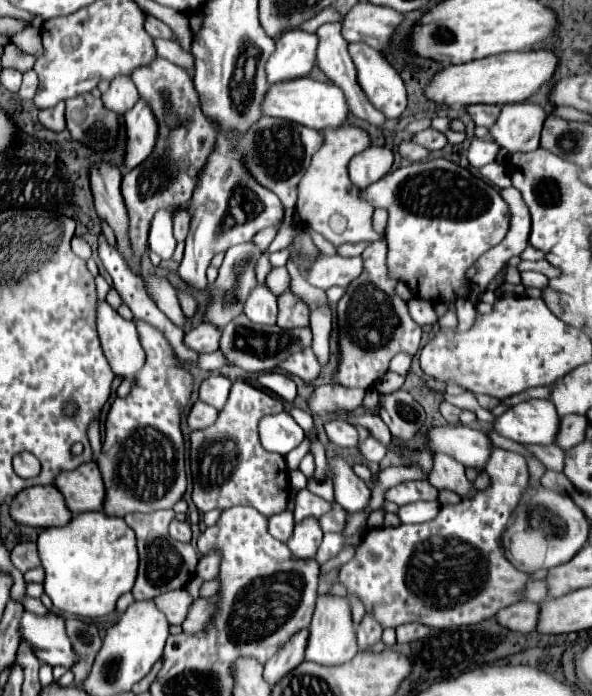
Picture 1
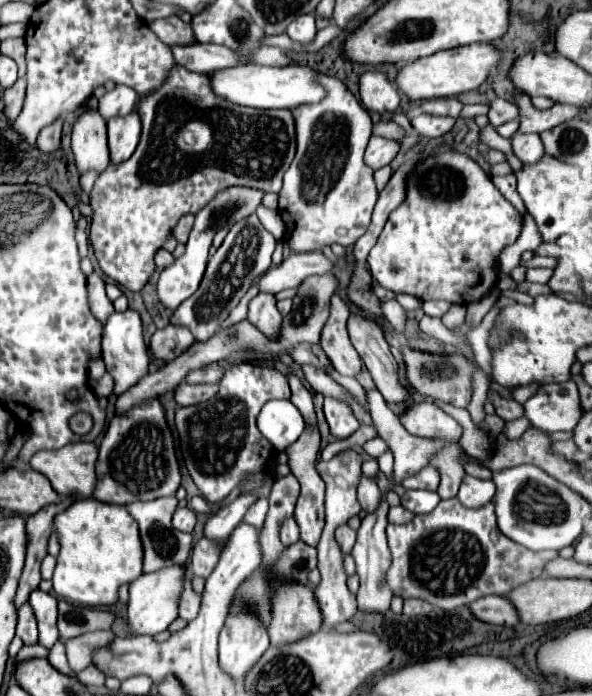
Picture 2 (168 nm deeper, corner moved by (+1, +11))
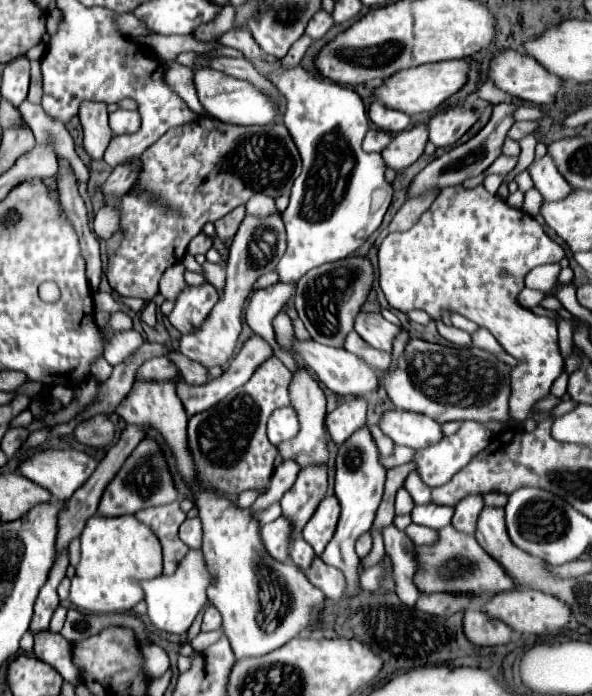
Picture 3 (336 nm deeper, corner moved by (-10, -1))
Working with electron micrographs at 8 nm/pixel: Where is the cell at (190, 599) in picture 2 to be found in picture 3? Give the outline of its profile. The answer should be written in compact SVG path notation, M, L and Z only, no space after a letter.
M209 606L203 614L203 624L201 624L201 632L209 632L209 630L219 630L221 628L221 616L219 610L215 606Z

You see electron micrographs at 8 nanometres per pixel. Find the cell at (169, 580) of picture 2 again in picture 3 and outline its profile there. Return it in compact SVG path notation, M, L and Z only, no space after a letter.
M191 550L183 558L183 564L179 564L173 576L157 576L155 580L141 582L141 588L145 592L145 602L147 602L147 616L151 624L159 632L185 634L193 624L195 616L199 614L199 610L203 608L203 604L207 602L207 594L205 594L207 584L211 584L211 576L207 576L201 550Z

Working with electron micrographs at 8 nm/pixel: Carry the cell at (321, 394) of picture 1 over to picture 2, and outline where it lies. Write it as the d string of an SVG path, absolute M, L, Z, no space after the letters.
M334 294L330 318L322 330L320 346L326 350L330 360L334 360L332 364L336 372L344 376L356 376L362 370L362 360L348 338L348 330L346 330L348 316L350 316L348 304L338 294Z

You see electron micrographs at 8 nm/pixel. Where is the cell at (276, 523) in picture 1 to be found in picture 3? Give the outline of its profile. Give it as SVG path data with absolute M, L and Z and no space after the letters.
M299 536L299 540L295 540L295 544L293 544L291 560L293 560L301 570L305 570L305 568L311 566L311 560L313 560L313 558L315 558L315 552L313 552L311 544L305 542L305 540Z

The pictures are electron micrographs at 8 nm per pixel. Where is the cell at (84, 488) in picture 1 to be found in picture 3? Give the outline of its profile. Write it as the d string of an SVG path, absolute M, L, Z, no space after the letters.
M35 450L23 464L21 464L21 474L33 482L37 482L39 486L47 488L51 492L51 496L59 502L65 502L73 496L73 492L77 488L81 488L87 478L95 472L97 468L97 460L91 458L89 454L81 452L81 450Z

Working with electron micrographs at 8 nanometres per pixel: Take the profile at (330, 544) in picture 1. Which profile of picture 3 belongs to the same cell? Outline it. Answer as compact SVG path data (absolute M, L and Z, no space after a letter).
M363 534L363 536L357 540L355 550L357 550L357 554L359 554L361 558L365 558L365 556L371 552L371 546L373 546L373 538L371 538L371 534Z

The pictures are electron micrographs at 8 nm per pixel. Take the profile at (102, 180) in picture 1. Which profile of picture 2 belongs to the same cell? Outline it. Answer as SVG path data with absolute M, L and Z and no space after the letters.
M96 108L82 112L72 130L72 152L76 156L76 166L80 174L94 168L104 172L110 164L110 152L106 144L106 120Z

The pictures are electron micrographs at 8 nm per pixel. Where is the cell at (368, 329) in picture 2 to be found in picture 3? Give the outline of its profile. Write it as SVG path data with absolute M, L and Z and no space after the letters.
M361 312L355 318L355 332L375 350L391 352L391 344L399 336L401 328L387 322L379 312Z

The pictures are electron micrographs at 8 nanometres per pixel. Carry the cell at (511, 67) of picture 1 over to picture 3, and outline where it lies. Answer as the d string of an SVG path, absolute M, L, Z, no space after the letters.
M445 60L445 62L435 62L435 64L423 64L419 68L409 68L407 72L397 72L395 76L387 78L383 86L375 90L375 94L389 108L395 108L407 114L433 112L467 84L469 70L471 68L467 60Z

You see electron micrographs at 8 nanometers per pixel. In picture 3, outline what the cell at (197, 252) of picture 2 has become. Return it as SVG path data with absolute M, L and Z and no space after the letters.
M203 282L201 286L185 286L175 298L175 308L167 318L179 332L191 332L191 328L199 326L207 318L215 300L219 300L219 294L209 282Z

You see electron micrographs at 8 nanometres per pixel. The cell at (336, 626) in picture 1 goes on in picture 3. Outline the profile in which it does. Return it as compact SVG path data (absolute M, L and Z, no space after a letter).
M361 428L361 432L355 432L355 436L351 436L351 440L347 440L347 444L339 446L335 464L337 464L335 496L341 504L341 518L339 518L335 536L331 538L325 552L321 554L321 560L343 572L343 576L347 580L347 598L353 598L361 592L361 586L359 586L361 558L355 552L355 540L363 532L369 532L373 526L375 512L377 512L381 496L383 496L385 468L379 464L379 452L377 452L377 446L367 428Z

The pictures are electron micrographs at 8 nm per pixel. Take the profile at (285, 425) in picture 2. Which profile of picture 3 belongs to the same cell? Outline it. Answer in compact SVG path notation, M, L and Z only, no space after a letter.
M279 408L271 414L267 422L267 436L271 444L279 446L281 442L293 440L299 434L299 418L293 408Z

